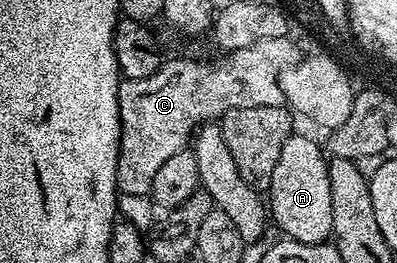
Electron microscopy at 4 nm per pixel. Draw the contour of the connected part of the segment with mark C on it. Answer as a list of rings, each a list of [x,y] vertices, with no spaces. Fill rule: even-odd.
[[[285,37],[270,39],[247,49],[237,49],[226,57],[219,57],[216,63],[194,63],[191,59],[168,58],[163,66],[149,77],[123,79],[119,85],[119,116],[121,117],[121,137],[119,138],[119,160],[117,161],[117,185],[120,195],[150,195],[153,177],[157,169],[173,157],[173,153],[184,150],[192,142],[196,131],[205,123],[222,119],[229,109],[249,109],[257,105],[284,106],[283,90],[279,84],[279,74],[286,67],[299,62],[301,51]]]

